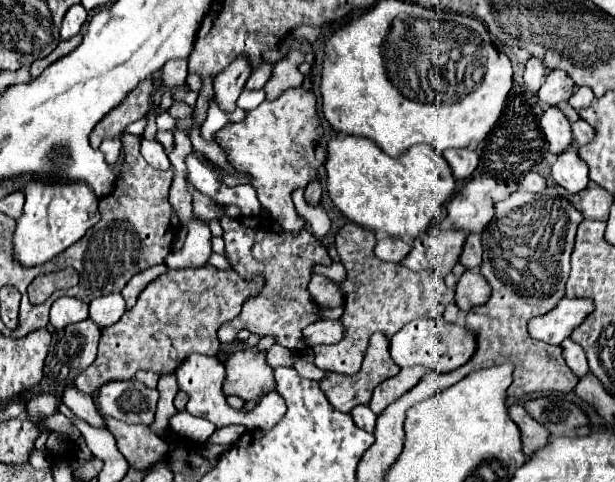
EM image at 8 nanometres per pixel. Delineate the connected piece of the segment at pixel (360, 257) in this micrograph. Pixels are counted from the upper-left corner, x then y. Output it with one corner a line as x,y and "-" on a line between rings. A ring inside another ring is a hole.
347,223
335,235
335,247
337,247
337,253
341,257
341,263
347,269
347,281
341,283
341,291
345,293
345,315
341,317
341,323
345,325
345,339
339,341
337,345
313,347
313,353
315,353
315,361
313,363
321,371
331,371
331,373
339,373
339,375
355,375
359,371
359,367
361,367
367,343
369,343
369,339
371,339
371,335
375,331
383,331
387,337
391,337
391,335
395,335
395,331
399,331
403,325
407,325
409,321
413,321
417,317
439,317
443,313
443,307
449,301
453,301
451,299
453,295
445,297
451,291
447,291
443,279
435,271
417,273
417,271
411,271
411,269
407,269
403,265
385,263
385,261
377,259
375,253
373,253
373,247
375,247
373,231
367,231
367,229
359,227
359,225

